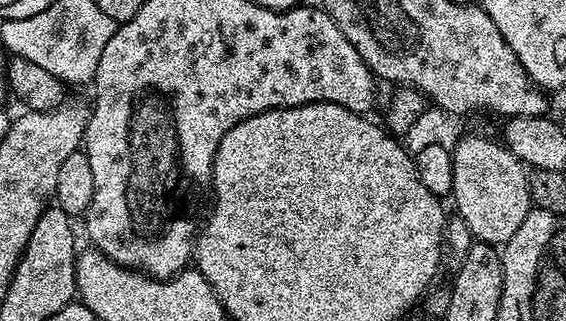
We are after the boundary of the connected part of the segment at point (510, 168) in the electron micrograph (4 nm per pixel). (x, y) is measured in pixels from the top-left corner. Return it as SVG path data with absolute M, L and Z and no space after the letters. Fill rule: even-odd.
M465 135L451 150L453 154L453 192L451 201L457 204L456 216L461 217L463 223L470 229L470 235L480 244L503 247L515 235L515 231L527 219L529 210L534 208L533 200L529 194L529 174L524 161L521 161L506 149L500 140L491 141L487 137L470 137Z

